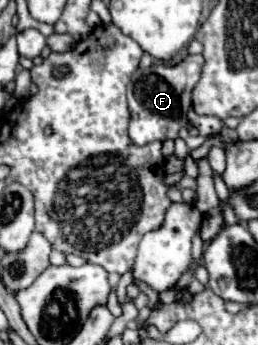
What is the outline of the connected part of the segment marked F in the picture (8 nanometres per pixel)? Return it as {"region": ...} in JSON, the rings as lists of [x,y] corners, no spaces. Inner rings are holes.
{"region":[[[189,55],[177,65],[153,63],[149,69],[137,69],[127,85],[129,101],[129,137],[133,145],[147,145],[151,141],[179,139],[187,125],[187,111],[191,107],[191,91],[203,71],[203,57]]]}

